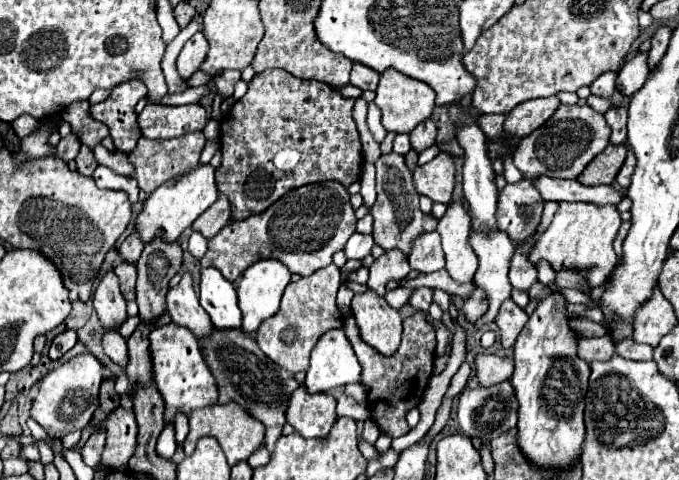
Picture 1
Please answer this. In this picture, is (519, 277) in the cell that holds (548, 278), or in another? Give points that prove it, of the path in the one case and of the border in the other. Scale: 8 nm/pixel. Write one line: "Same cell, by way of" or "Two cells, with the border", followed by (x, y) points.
Two cells, with the border (535, 265), (535, 267), (537, 268), (537, 275), (539, 281)

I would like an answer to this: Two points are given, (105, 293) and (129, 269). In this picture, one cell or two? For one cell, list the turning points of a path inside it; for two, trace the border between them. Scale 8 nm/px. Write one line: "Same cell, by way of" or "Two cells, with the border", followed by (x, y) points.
Two cells, with the border (114, 269), (114, 272), (116, 273), (116, 276), (118, 276), (120, 281), (120, 288), (122, 294), (124, 295), (124, 298), (127, 301)

